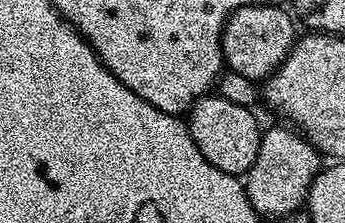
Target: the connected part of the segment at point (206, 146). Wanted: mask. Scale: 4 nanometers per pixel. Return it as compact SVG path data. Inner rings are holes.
M205 96L187 111L186 125L194 144L198 144L198 152L202 152L202 156L206 156L214 168L222 168L222 172L227 174L243 176L258 156L262 137L262 126L256 123L252 113L249 107L242 104L230 104L230 100L219 96Z

